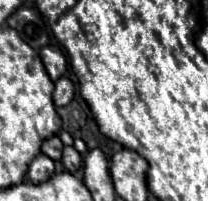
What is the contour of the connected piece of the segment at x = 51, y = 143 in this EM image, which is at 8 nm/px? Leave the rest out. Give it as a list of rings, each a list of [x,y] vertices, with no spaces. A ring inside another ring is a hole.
[[[53,136],[53,138],[49,138],[49,140],[43,142],[43,154],[49,156],[51,160],[55,160],[55,162],[61,160],[61,148],[65,148],[65,146],[59,140],[59,136]]]

